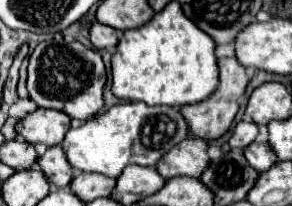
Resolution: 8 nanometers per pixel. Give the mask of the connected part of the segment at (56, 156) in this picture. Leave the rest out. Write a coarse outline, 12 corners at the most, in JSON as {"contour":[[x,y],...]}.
{"contour":[[60,146],[46,148],[36,164],[50,184],[68,186],[72,166]]}

